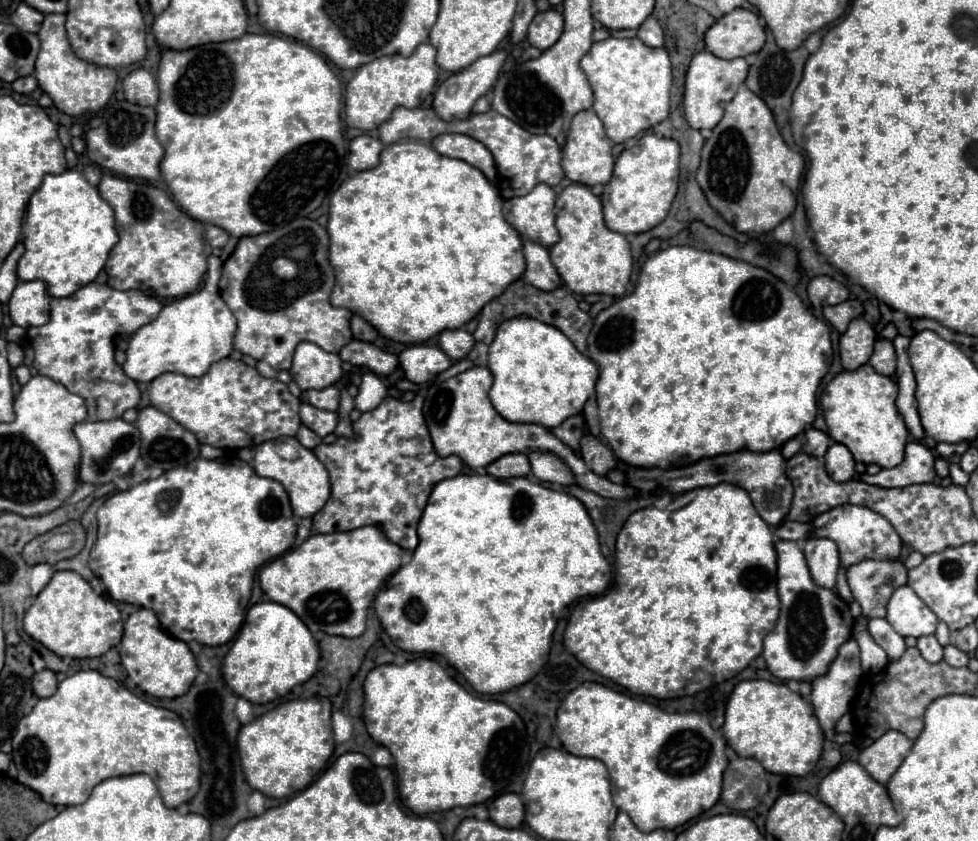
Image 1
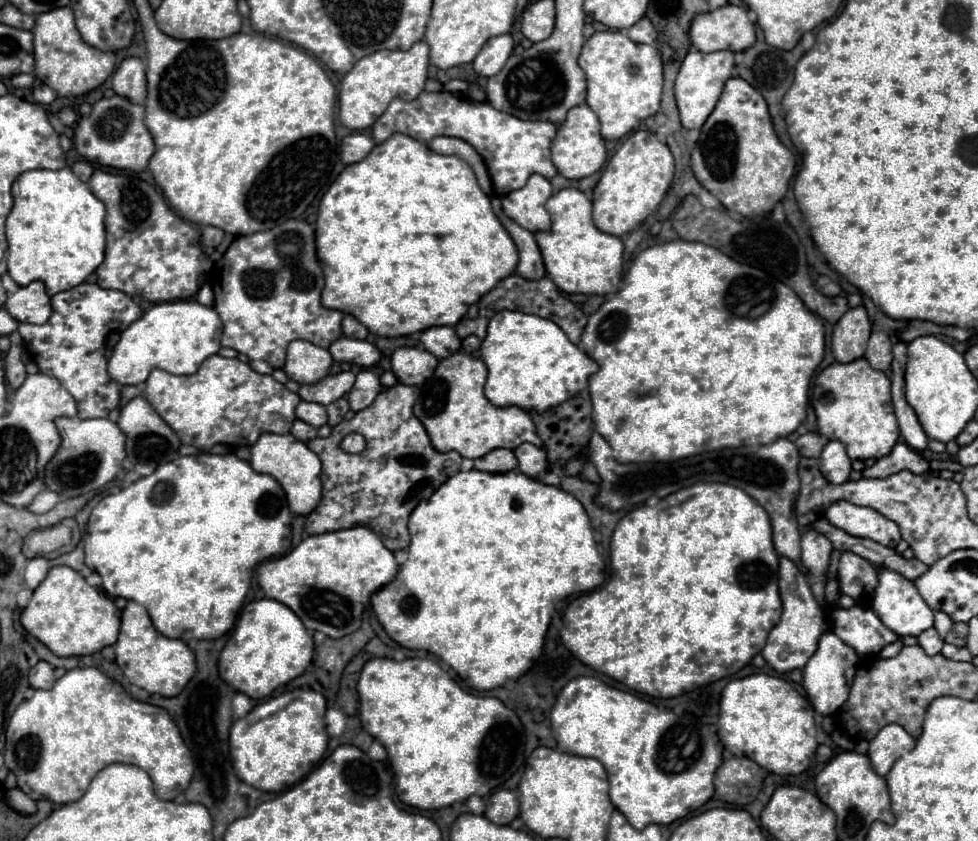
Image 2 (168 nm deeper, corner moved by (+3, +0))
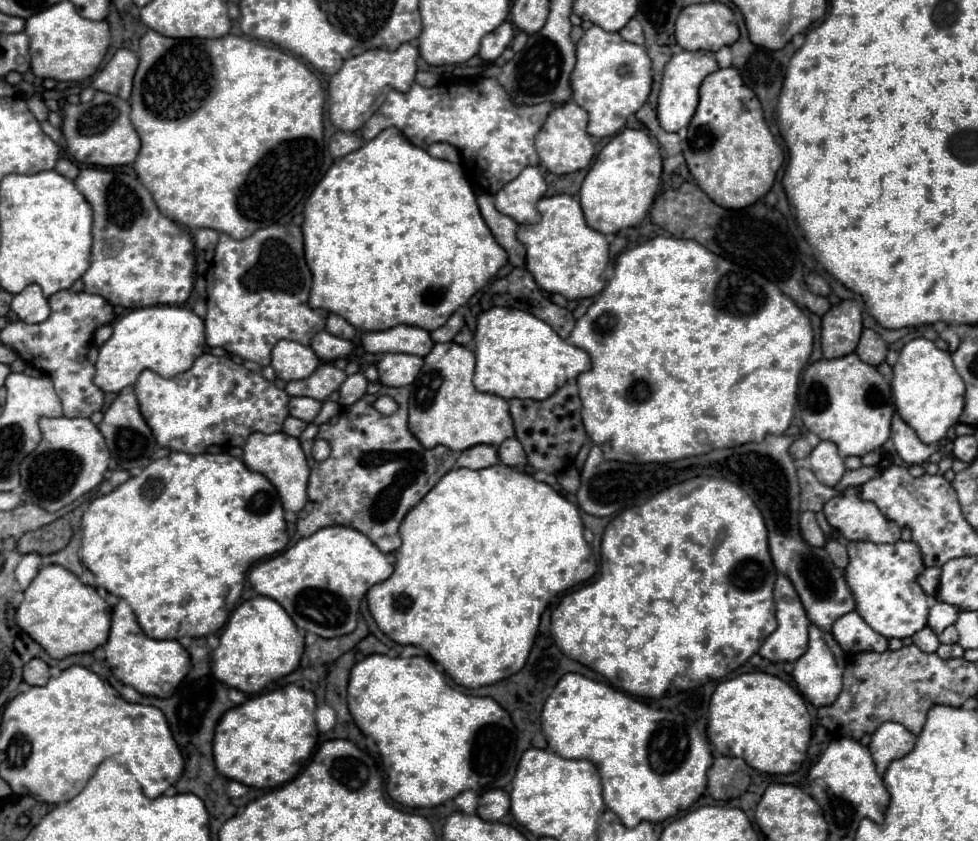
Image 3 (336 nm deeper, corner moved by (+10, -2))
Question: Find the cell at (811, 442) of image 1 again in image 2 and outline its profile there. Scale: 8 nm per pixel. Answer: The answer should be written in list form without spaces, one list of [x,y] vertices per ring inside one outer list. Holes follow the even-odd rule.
[[[807,432],[807,434],[799,436],[795,444],[797,444],[801,456],[819,458],[821,452],[823,452],[823,446],[825,446],[825,438],[821,434],[817,434],[817,432]]]

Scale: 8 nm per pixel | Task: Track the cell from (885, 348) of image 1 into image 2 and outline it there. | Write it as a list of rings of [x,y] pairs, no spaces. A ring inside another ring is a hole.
[[[881,330],[873,332],[865,350],[865,358],[875,370],[887,370],[893,358],[891,348],[893,348],[893,340],[887,332],[881,332]]]

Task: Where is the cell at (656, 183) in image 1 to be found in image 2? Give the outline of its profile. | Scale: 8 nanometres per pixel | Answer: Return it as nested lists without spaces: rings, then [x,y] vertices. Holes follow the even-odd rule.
[[[633,132],[621,148],[609,158],[601,180],[593,190],[593,222],[601,232],[621,236],[635,230],[649,214],[653,214],[673,180],[673,156],[653,132]]]

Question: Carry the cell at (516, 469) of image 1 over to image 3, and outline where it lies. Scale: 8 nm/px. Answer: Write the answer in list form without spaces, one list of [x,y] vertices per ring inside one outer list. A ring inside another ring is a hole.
[[[472,446],[470,450],[464,450],[458,454],[458,468],[470,468],[470,470],[482,470],[488,466],[498,464],[498,450],[494,446]]]

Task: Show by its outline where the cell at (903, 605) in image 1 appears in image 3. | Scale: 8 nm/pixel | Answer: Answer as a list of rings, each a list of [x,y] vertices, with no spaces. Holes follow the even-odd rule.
[[[848,542],[850,564],[844,578],[856,598],[856,612],[886,638],[908,638],[922,630],[928,620],[928,596],[918,586],[916,576],[922,574],[924,562],[914,542],[874,544],[874,542]]]

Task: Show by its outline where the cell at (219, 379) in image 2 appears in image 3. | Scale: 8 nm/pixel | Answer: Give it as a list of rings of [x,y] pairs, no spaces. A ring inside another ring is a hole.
[[[202,354],[196,358],[194,366],[182,374],[182,378],[162,378],[160,374],[152,370],[144,370],[134,384],[134,394],[138,398],[142,416],[146,418],[148,426],[152,428],[152,434],[156,436],[156,442],[164,448],[186,452],[186,454],[202,454],[208,446],[244,446],[246,438],[254,432],[262,434],[274,434],[282,430],[284,420],[288,418],[288,402],[290,396],[276,388],[272,382],[264,380],[262,374],[250,372],[244,366],[234,364],[232,360],[224,356],[214,354]]]

